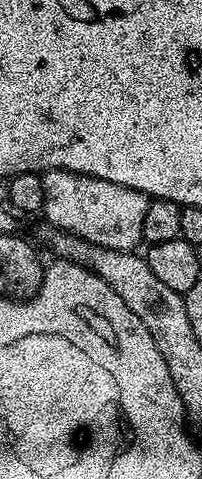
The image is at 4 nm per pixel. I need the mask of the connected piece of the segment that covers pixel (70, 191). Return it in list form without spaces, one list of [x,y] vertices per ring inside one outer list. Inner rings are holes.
[[[46,170],[41,179],[42,196],[44,197],[44,209],[42,218],[45,218],[47,224],[53,230],[65,230],[74,236],[78,236],[82,240],[86,240],[91,246],[101,246],[102,248],[114,248],[115,250],[130,250],[135,251],[136,245],[141,245],[142,242],[142,220],[146,216],[146,208],[150,201],[147,194],[138,192],[134,188],[126,188],[122,184],[110,184],[110,180],[98,180],[94,176],[86,176],[85,174],[72,174],[68,170]]]

